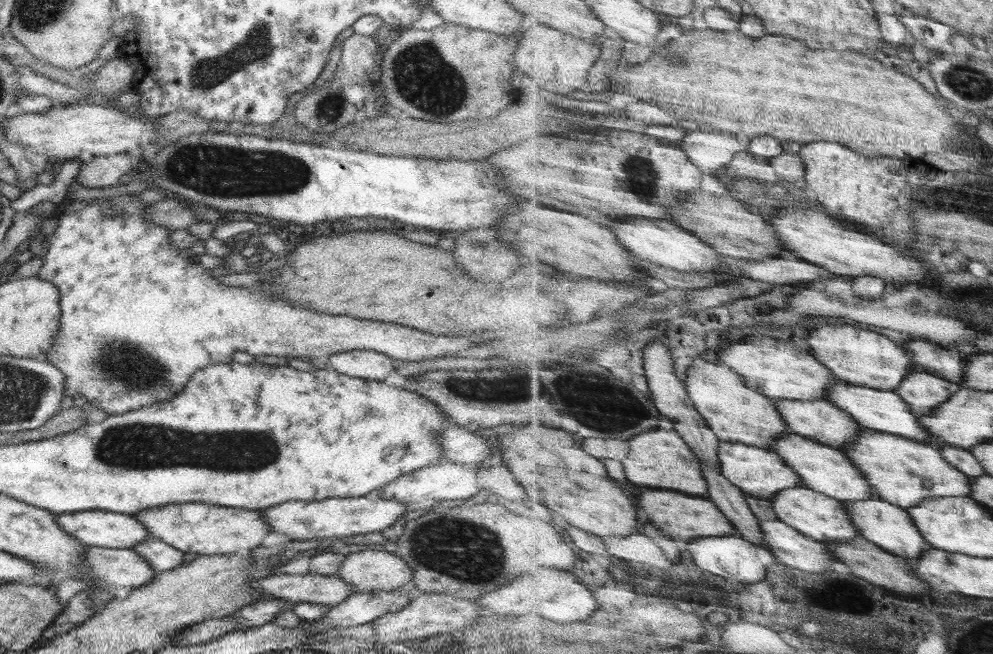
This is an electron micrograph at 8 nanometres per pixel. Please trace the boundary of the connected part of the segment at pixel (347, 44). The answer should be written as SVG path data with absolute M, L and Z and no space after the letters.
M353 33L343 43L342 59L334 73L331 85L343 88L358 84L368 88L369 78L376 68L378 52L375 39L364 34Z

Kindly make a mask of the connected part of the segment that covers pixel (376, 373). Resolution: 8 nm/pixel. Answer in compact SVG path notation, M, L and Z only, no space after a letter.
M350 350L327 357L328 367L351 377L384 381L395 371L392 359L375 350Z

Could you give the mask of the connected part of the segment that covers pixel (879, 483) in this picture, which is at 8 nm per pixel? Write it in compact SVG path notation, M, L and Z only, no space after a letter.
M866 429L853 443L844 446L842 450L850 454L852 463L856 463L856 467L860 467L864 471L863 473L867 474L867 479L872 482L872 487L876 487L877 496L896 506L911 509L926 501L927 498L968 497L975 493L972 491L972 486L975 485L975 478L960 472L950 462L946 462L944 456L940 453L940 448L930 442L919 441L892 433L884 433L875 429Z

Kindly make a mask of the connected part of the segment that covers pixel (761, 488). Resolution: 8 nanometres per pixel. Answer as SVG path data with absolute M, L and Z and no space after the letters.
M721 441L719 456L724 476L734 482L745 494L773 499L784 490L804 486L802 474L792 468L782 454L769 448L752 446L748 443Z

